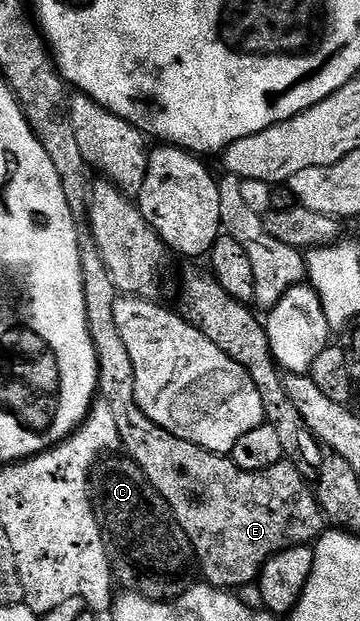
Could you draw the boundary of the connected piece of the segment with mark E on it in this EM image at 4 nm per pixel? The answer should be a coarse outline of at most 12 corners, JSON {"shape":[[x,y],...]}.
{"shape":[[77,228],[98,400],[187,533],[204,582],[257,583],[327,531],[294,463],[244,471],[155,425]]}

